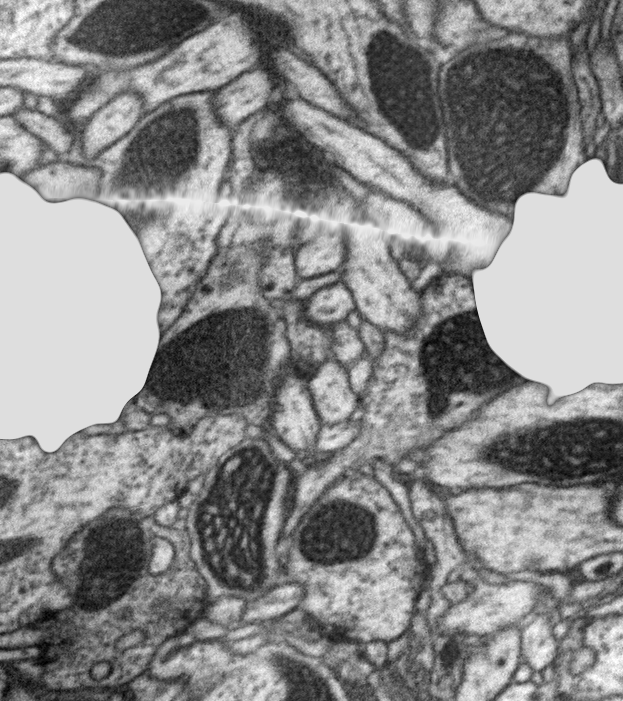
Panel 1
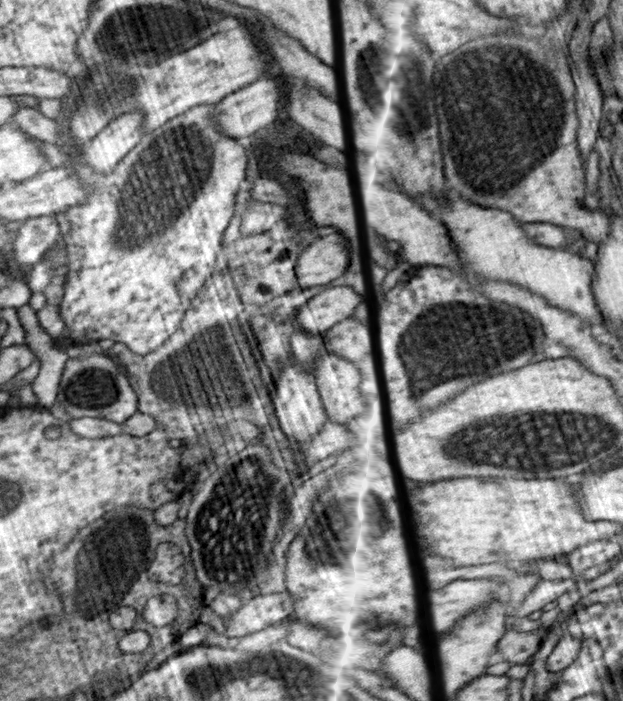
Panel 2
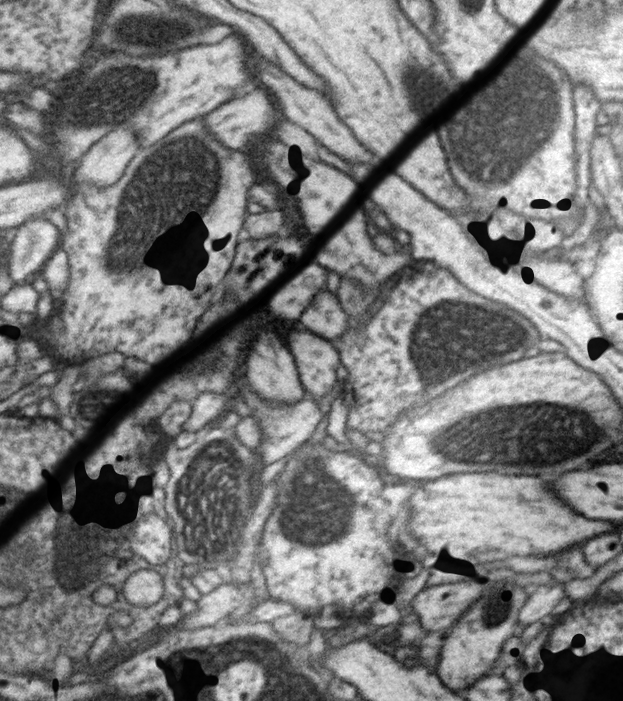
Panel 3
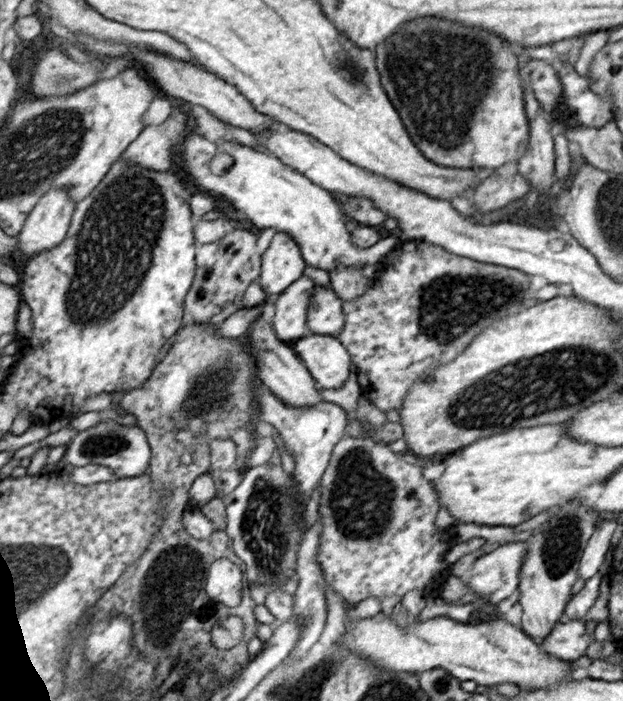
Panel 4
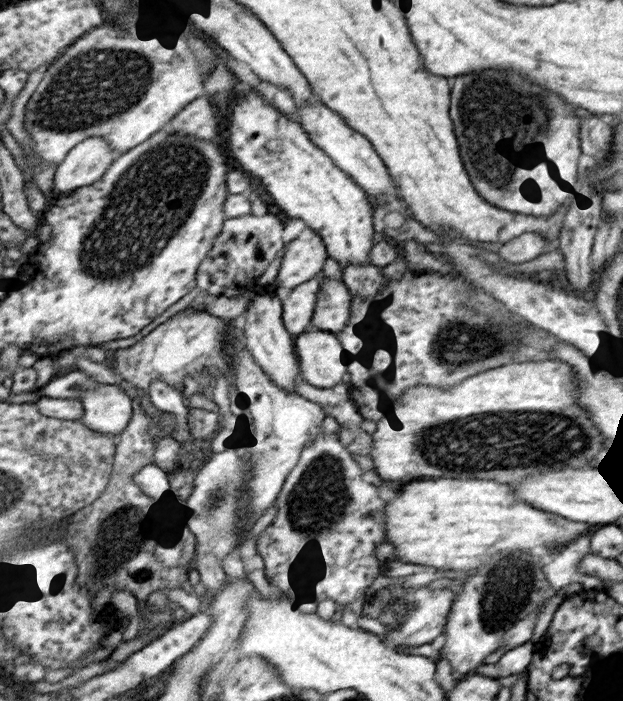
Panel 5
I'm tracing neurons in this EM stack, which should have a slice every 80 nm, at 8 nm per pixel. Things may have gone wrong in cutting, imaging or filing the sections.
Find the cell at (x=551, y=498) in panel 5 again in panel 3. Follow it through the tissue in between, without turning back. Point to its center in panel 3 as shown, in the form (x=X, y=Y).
(x=615, y=493)

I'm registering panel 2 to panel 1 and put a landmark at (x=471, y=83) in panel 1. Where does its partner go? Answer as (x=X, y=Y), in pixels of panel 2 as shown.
(x=465, y=78)

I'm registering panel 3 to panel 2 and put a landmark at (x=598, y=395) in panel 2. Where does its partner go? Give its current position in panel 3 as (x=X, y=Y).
(x=596, y=391)

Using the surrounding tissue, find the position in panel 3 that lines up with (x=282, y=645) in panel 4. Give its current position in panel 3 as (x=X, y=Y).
(x=196, y=616)

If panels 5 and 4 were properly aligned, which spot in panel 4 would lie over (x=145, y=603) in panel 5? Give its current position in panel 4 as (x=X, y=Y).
(x=216, y=637)

